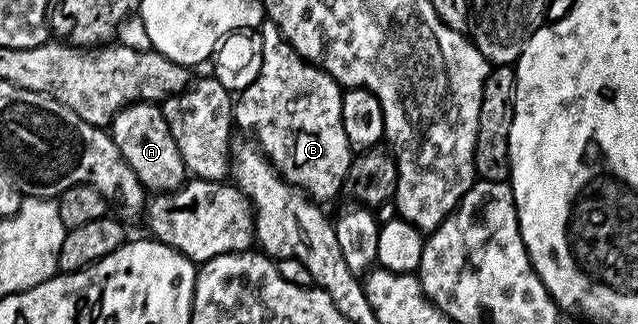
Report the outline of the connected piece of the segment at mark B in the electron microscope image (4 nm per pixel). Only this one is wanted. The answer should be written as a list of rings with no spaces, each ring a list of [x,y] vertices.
[[[272,22],[262,23],[259,31],[263,42],[263,66],[259,70],[259,78],[255,78],[255,82],[251,82],[251,86],[244,88],[236,97],[233,105],[236,127],[246,128],[257,135],[257,147],[288,184],[300,188],[314,202],[333,200],[337,191],[345,188],[345,176],[355,155],[349,148],[347,134],[343,134],[343,89],[322,68],[301,57]]]

